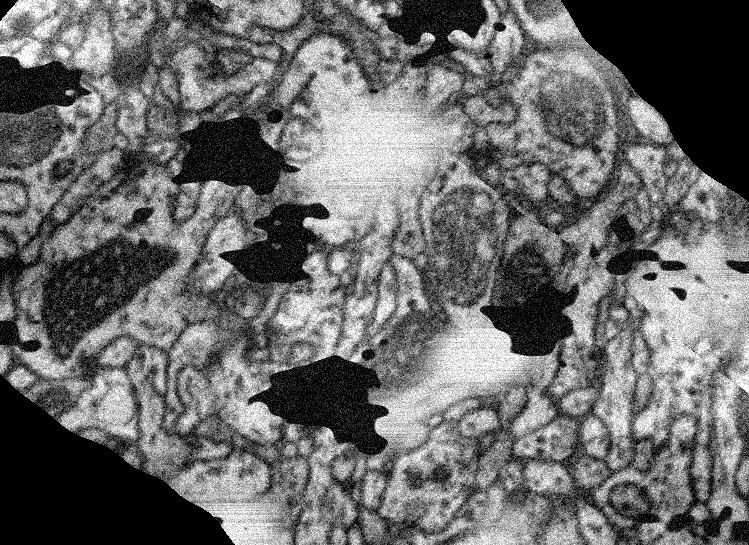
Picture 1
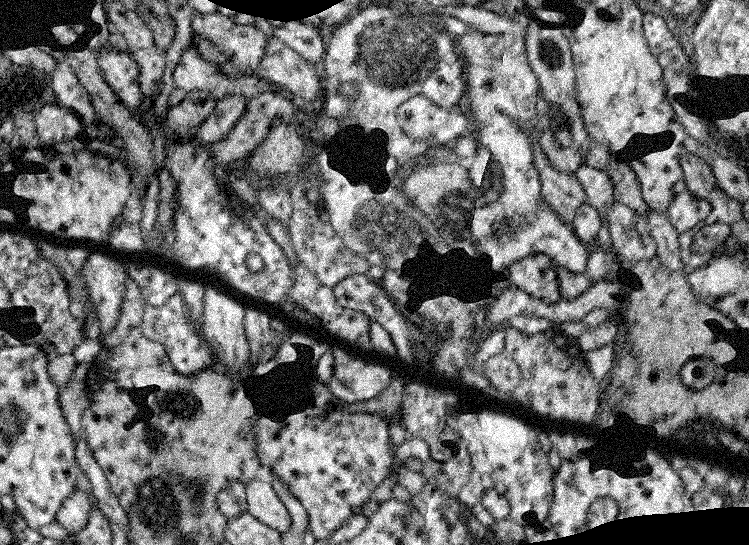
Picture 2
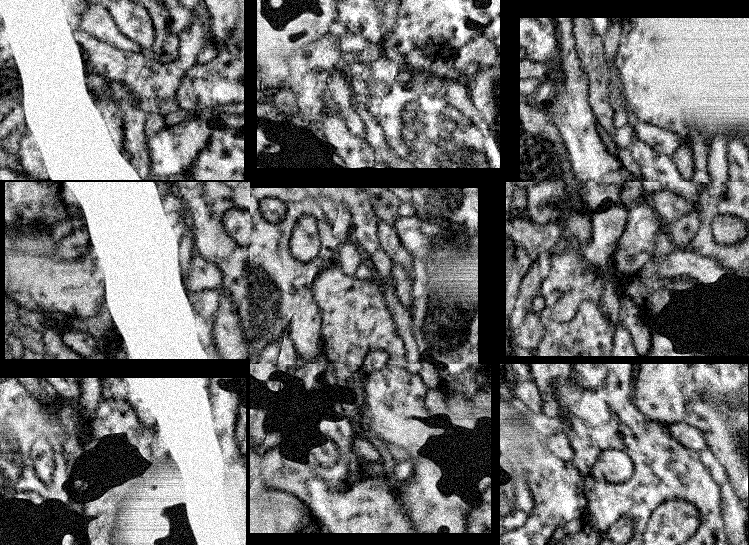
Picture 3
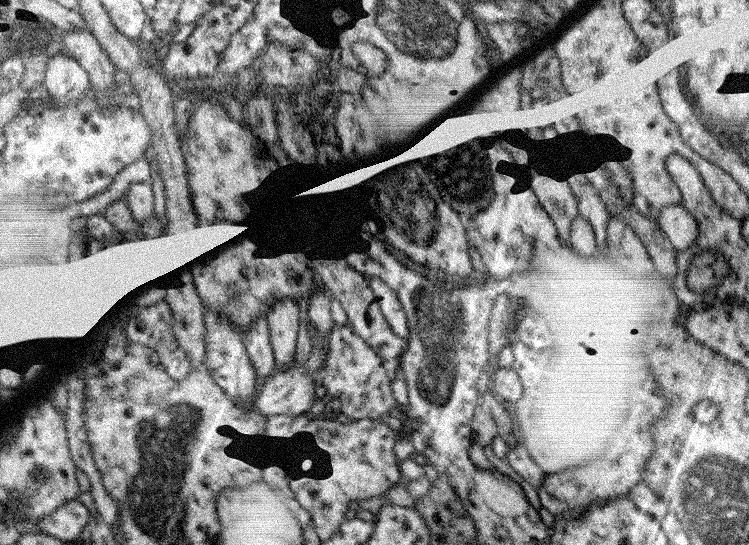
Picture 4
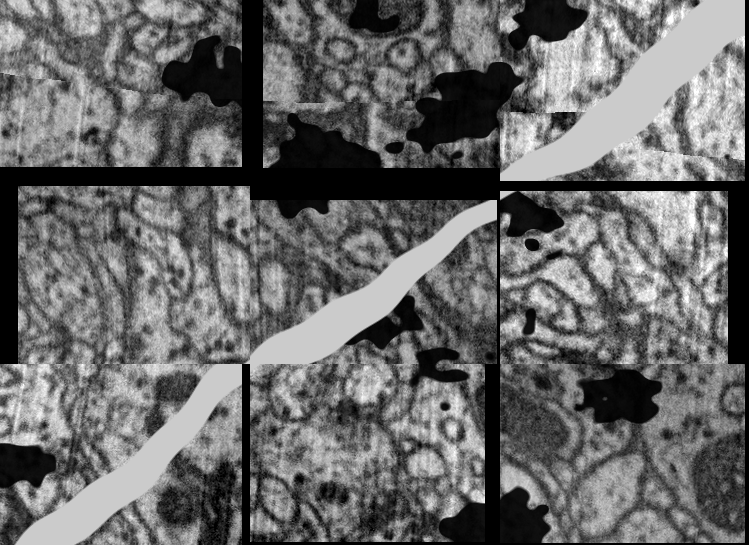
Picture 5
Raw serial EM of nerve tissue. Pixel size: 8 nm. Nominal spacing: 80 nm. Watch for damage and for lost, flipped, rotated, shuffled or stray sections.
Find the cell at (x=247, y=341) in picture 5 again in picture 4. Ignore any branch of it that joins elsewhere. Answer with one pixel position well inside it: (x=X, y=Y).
(x=152, y=328)

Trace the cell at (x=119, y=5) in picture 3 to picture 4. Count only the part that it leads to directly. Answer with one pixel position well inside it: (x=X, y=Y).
(x=124, y=8)

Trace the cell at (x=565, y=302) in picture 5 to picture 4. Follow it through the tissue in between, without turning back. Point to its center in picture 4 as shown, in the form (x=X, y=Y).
(x=448, y=329)

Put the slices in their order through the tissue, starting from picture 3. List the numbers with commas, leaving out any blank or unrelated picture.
3, 1, 4, 2, 5

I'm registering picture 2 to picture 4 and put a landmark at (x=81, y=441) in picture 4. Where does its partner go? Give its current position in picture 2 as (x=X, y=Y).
(x=91, y=443)

